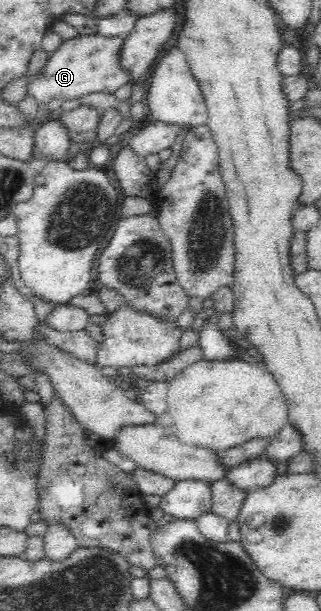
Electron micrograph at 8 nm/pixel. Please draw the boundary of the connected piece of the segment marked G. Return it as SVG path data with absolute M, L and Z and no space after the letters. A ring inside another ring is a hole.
M94 34L64 40L49 56L44 70L29 76L26 96L34 98L38 105L47 105L55 99L79 100L92 92L114 93L129 82L128 73L118 65L122 42L123 38L120 36L106 38Z

